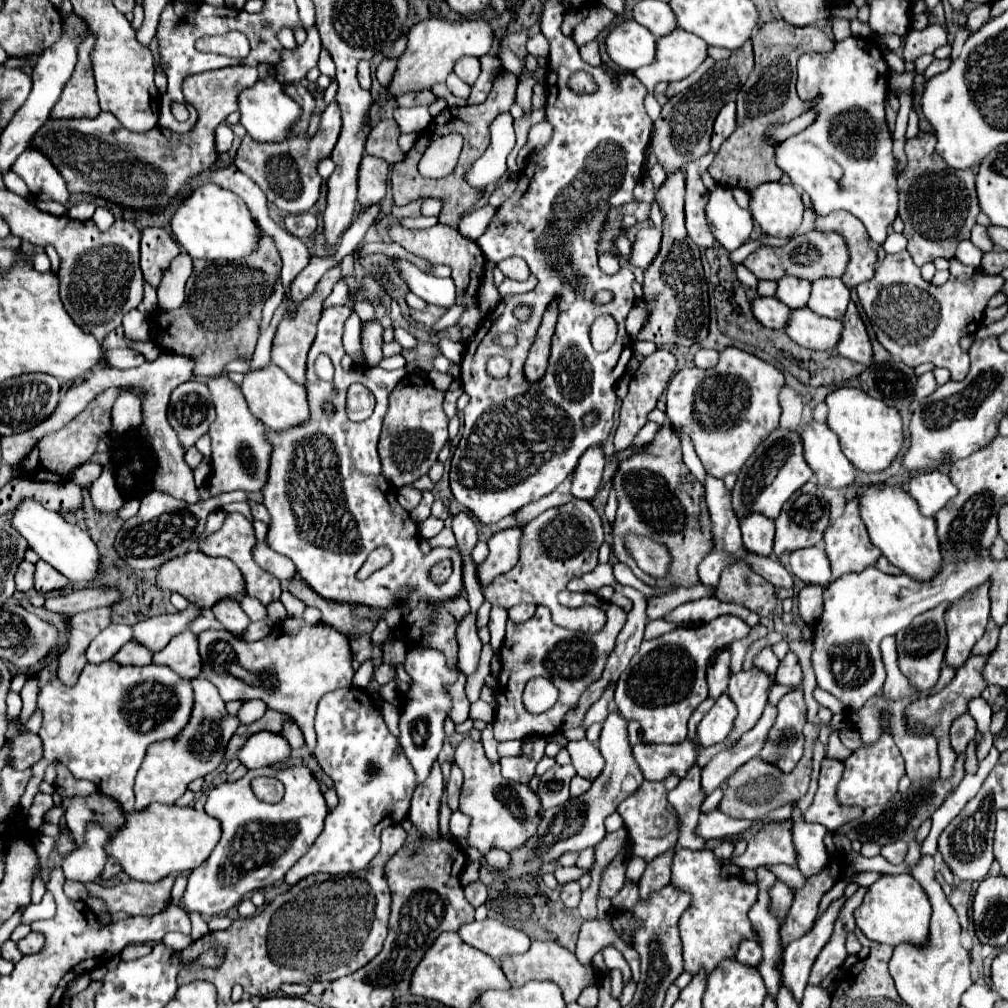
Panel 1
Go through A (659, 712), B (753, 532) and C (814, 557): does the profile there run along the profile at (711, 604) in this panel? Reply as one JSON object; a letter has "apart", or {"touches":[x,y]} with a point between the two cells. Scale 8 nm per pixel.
{"A":{"touches":[715,618]},"B":"apart","C":"apart"}

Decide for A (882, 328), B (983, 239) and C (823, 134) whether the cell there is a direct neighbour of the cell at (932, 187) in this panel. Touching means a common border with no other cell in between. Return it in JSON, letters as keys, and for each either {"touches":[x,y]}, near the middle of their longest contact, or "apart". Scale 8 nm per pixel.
{"A":{"touches":[912,258]},"B":{"touches":[971,230]},"C":{"touches":[897,195]}}

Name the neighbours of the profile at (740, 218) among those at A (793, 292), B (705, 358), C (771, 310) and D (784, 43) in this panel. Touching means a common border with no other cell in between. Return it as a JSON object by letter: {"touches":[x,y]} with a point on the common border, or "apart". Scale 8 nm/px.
{"A":"apart","B":"apart","C":"apart","D":{"touches":[726,186]}}

